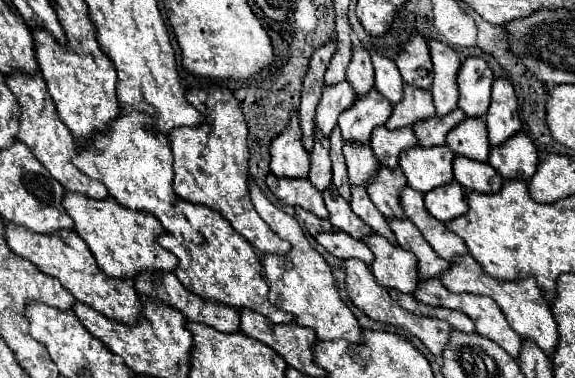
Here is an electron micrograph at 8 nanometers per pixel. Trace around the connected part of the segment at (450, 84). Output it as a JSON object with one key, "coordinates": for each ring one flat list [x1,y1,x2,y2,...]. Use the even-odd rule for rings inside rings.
{"coordinates":[[429,38,427,44,433,62,433,84,429,92,433,94,437,116,445,116,453,108,457,108,457,72,461,66,461,58,453,48,437,38]]}

